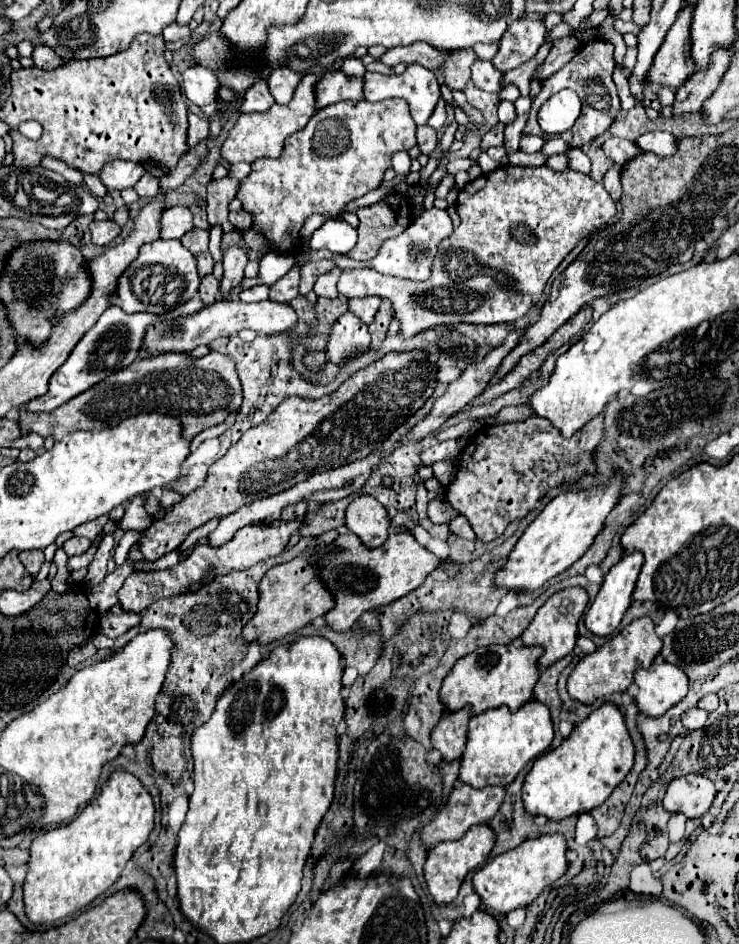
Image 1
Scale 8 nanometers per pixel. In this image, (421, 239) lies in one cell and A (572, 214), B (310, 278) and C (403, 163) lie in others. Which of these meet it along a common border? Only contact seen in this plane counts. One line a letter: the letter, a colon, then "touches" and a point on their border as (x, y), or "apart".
A: touches (403, 277)
B: touches (323, 258)
C: apart

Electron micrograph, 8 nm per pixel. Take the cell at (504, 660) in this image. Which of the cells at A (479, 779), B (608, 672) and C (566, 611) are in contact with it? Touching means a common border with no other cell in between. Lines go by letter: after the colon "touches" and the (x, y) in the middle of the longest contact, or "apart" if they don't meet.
A: touches (502, 706)
B: apart
C: touches (533, 645)

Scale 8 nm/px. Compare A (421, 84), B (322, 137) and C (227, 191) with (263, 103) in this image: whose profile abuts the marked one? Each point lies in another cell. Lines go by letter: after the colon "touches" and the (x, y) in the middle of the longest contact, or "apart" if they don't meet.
A: apart
B: apart
C: apart

